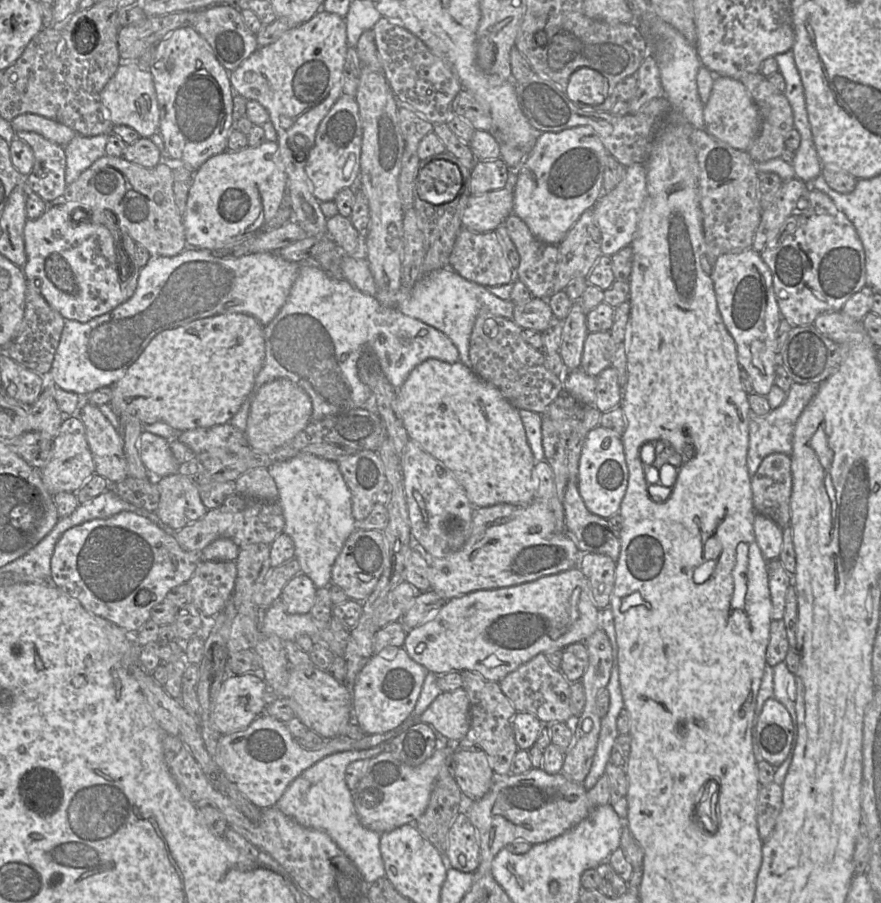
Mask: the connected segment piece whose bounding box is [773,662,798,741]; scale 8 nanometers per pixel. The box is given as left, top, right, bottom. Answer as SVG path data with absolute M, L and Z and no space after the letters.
M785 662L773 667L773 698L778 700L789 712L793 724L795 741L797 741L797 715L795 700L797 696L797 684L795 675L792 674Z

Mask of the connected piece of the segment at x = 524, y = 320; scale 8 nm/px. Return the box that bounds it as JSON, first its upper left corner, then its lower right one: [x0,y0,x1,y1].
[513,297,553,332]

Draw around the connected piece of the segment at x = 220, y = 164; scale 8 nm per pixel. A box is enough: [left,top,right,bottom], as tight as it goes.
[182,140,287,251]

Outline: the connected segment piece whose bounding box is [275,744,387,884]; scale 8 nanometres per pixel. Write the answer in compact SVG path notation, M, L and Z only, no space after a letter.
M379 744L370 749L342 751L322 758L293 780L275 805L301 826L326 832L357 867L367 884L385 877L379 849L380 833L364 827L359 821L345 782L345 770L351 762L373 758L386 749L386 744Z

